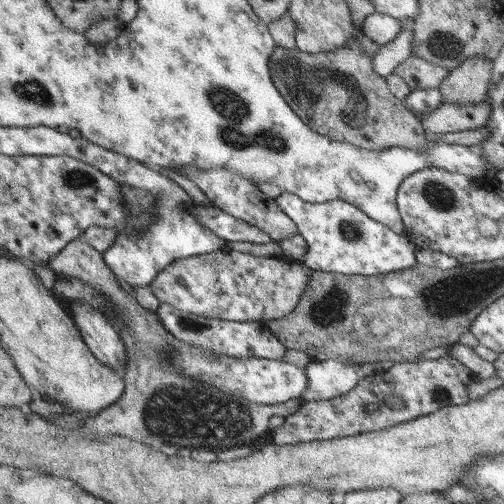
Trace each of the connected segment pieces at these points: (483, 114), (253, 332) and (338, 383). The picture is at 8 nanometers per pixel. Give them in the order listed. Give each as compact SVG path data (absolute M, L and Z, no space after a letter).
M488 94L479 105L449 105L442 102L437 110L424 116L421 123L438 136L448 132L475 131L487 123L492 105Z
M164 303L159 305L156 314L158 320L174 339L180 339L189 345L196 345L237 359L264 357L280 360L286 354L286 345L278 339L266 322L209 319L176 310L171 305Z
M335 358L325 361L311 360L303 370L307 373L307 389L303 390L300 400L325 401L354 388L363 378L382 370L379 363L344 364Z

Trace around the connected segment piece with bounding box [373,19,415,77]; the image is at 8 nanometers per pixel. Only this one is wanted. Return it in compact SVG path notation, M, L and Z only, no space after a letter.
M403 20L397 37L394 37L386 46L380 47L374 55L373 67L381 77L394 72L395 68L412 54L414 20Z

